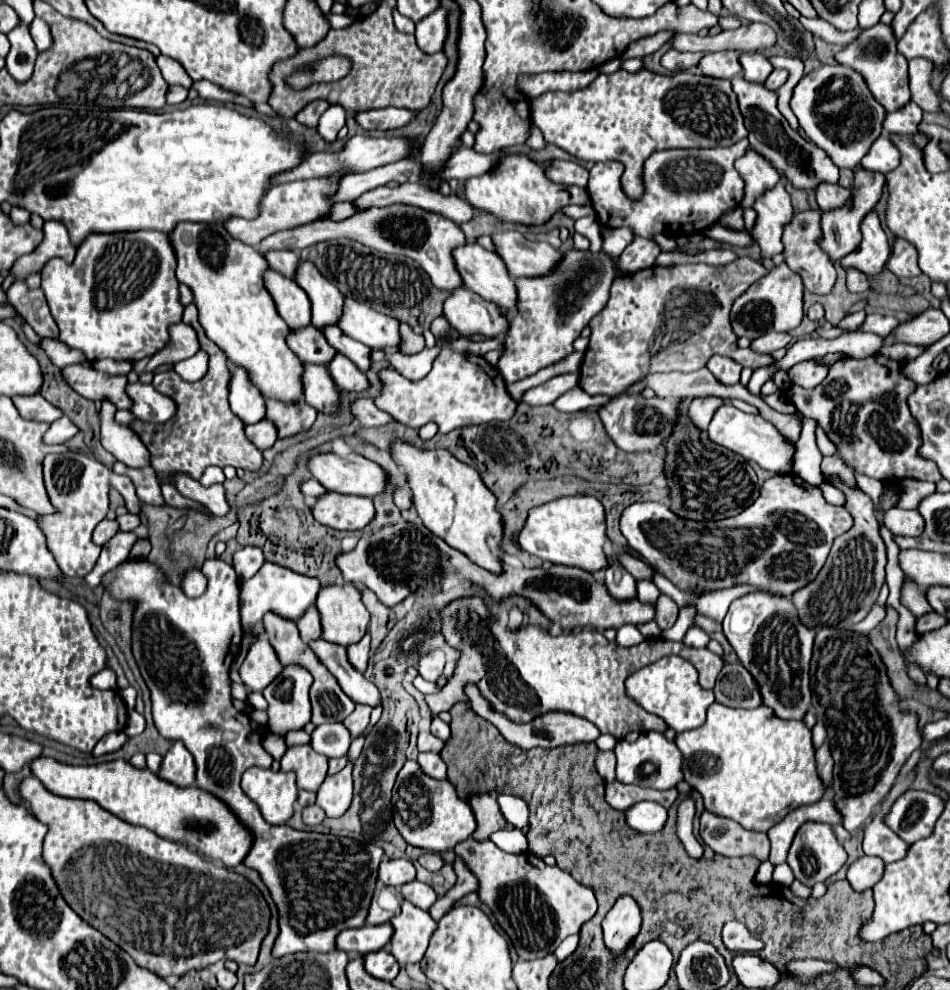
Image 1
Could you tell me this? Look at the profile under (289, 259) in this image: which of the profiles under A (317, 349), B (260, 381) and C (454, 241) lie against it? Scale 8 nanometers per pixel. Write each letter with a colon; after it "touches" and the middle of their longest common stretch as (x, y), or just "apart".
A: apart
B: touches (266, 261)
C: touches (282, 250)

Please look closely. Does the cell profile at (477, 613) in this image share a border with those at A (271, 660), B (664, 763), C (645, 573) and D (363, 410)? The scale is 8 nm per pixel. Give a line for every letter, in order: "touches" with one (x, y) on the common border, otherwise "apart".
A: apart
B: touches (653, 731)
C: apart
D: apart

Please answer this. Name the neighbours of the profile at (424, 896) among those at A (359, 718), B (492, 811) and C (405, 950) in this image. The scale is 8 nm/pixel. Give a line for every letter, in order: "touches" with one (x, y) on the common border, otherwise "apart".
A: apart
B: apart
C: touches (415, 905)

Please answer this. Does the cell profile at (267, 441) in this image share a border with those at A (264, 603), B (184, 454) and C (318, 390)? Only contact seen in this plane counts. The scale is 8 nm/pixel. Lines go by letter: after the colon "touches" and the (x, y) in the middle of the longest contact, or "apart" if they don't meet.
A: apart
B: touches (250, 440)
C: apart

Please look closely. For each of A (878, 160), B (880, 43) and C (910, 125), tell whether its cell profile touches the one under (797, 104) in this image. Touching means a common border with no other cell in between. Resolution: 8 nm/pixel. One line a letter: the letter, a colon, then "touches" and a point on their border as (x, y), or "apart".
A: touches (870, 148)
B: touches (866, 84)
C: touches (882, 124)

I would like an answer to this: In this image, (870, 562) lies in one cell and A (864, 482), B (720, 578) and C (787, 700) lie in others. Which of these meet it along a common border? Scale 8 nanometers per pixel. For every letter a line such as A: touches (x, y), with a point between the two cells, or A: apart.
A: touches (863, 491)
B: touches (830, 548)
C: touches (798, 616)

